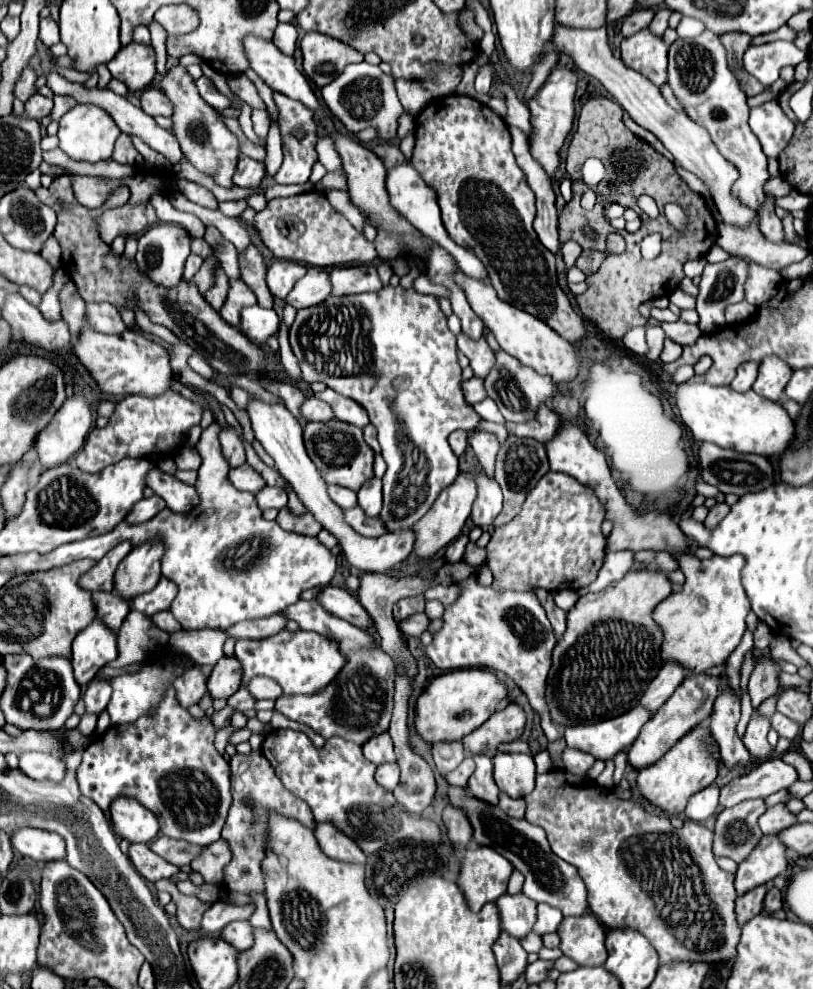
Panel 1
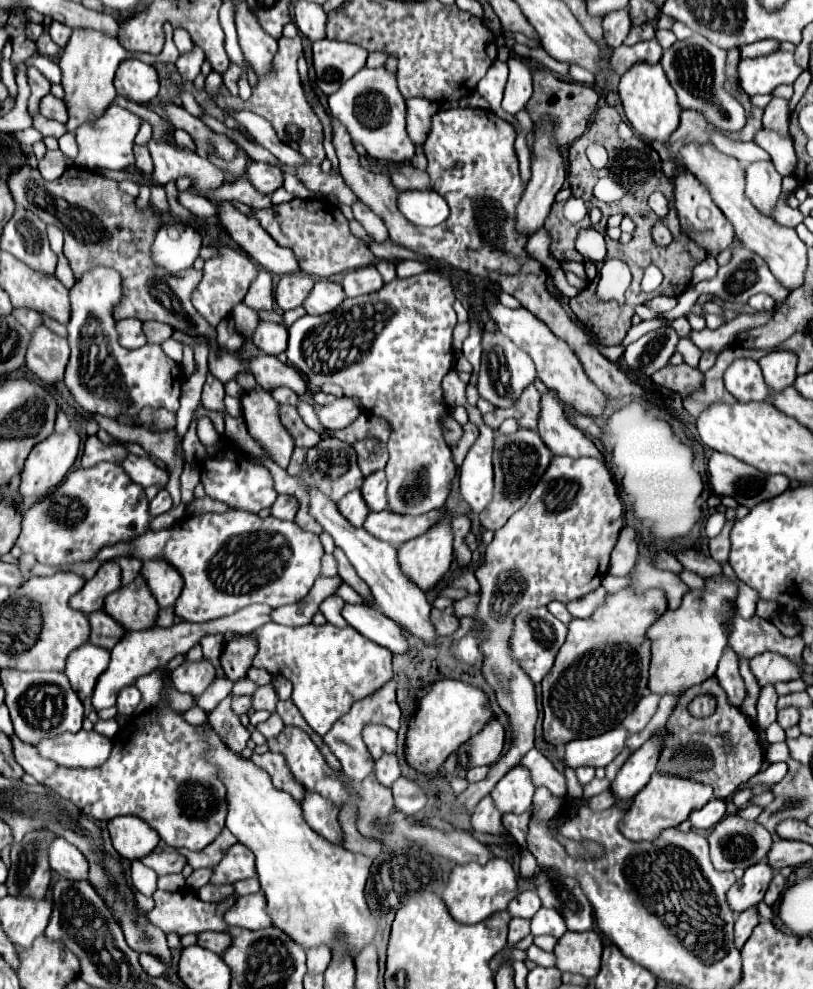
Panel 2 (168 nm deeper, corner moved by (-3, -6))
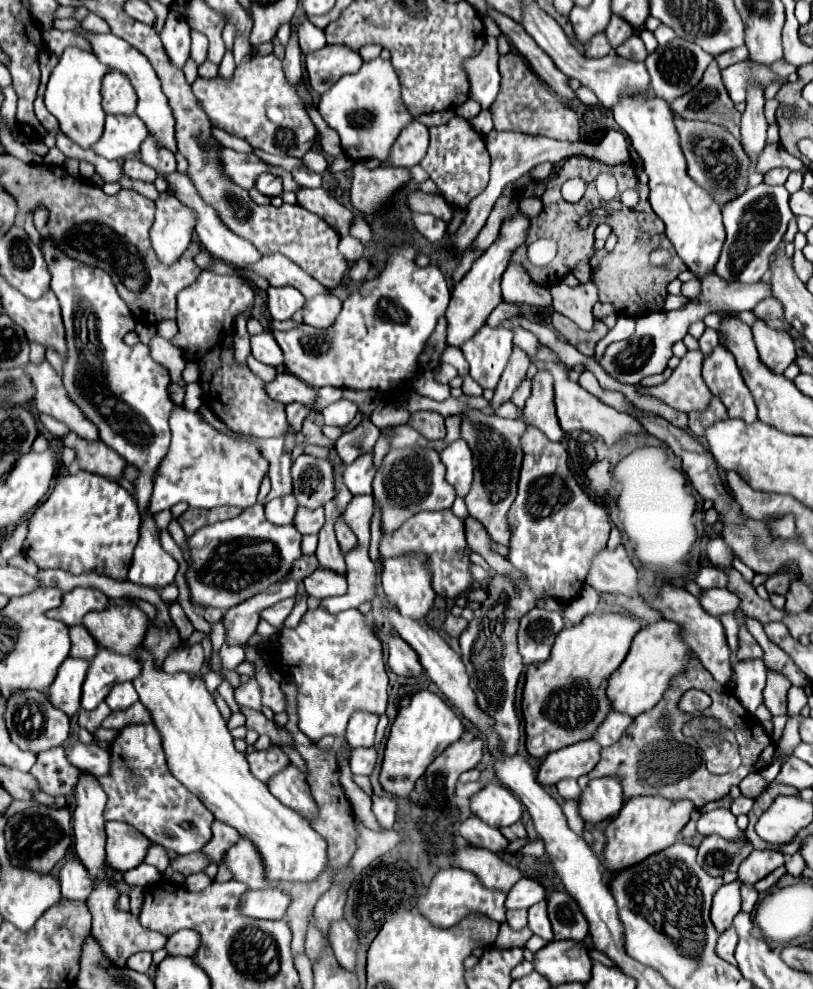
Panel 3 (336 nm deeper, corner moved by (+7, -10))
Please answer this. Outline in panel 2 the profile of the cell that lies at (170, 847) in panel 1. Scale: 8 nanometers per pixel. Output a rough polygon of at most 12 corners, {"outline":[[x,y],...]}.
{"outline":[[228,828],[200,852],[178,850],[192,868],[212,868],[238,842]]}

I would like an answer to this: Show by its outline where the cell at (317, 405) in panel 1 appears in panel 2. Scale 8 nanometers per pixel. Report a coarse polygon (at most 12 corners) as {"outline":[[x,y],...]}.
{"outline":[[342,398],[322,406],[318,418],[328,430],[352,424],[362,412],[358,400]]}

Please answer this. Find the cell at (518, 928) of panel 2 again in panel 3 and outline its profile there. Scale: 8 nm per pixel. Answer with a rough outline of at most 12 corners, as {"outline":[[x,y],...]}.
{"outline":[[508,910],[506,924],[512,930],[526,928],[526,910]]}

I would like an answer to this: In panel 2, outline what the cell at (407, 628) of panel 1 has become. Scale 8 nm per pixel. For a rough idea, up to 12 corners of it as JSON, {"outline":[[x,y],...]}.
{"outline":[[432,610],[438,636],[454,634],[460,626],[456,616]]}

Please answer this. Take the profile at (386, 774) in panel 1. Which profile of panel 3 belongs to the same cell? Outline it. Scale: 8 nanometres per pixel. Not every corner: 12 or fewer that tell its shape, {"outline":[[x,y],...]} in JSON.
{"outline":[[354,748],[350,768],[370,776],[376,766],[374,748]]}

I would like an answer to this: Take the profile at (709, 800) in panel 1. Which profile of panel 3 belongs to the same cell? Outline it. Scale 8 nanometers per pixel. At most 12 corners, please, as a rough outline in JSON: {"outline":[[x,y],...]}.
{"outline":[[730,810],[700,812],[696,820],[702,836],[720,834],[740,838],[742,830]]}

